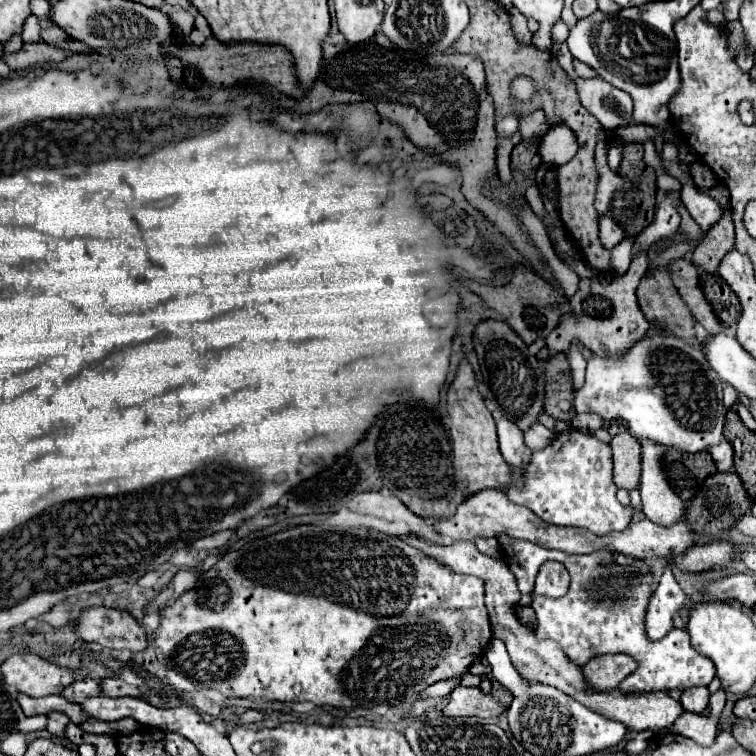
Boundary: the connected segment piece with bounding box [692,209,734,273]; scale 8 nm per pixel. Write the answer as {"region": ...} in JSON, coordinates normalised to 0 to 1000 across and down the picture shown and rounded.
{"region":[[[958,276],[952,292],[942,298],[934,306],[934,316],[929,316],[918,335],[915,335],[915,348],[929,353],[934,361],[947,361],[952,343],[958,340],[960,332],[966,332],[971,324],[971,292],[966,276]]]}

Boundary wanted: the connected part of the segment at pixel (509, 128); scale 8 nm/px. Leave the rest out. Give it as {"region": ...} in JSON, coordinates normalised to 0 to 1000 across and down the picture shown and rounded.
{"region":[[[680,155],[656,157],[656,176],[659,181],[677,181],[685,173],[685,160]]]}

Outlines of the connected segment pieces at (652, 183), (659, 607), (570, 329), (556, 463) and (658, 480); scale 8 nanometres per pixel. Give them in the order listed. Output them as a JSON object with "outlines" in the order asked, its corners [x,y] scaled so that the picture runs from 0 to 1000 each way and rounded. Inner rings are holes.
{"outlines":[[[[828,189],[823,197],[823,218],[820,218],[820,231],[831,234],[833,247],[823,250],[812,258],[812,266],[807,271],[807,284],[828,303],[828,311],[844,311],[849,303],[854,303],[862,290],[865,290],[865,279],[868,279],[868,231],[862,226],[862,221],[852,218],[849,213],[852,205],[852,194],[844,189]]],[[[878,747],[873,771],[862,784],[854,808],[854,840],[860,845],[876,845],[892,827],[892,813],[905,803],[907,784],[899,779],[897,769],[892,766],[889,747]]],[[[844,332],[836,340],[831,361],[820,364],[820,366],[812,366],[812,374],[820,374],[820,393],[812,396],[815,398],[812,414],[807,419],[796,422],[796,425],[788,425],[786,419],[775,419],[775,417],[762,417],[759,411],[749,414],[749,417],[741,419],[741,427],[735,430],[735,435],[722,446],[722,459],[730,467],[743,467],[743,464],[749,464],[754,459],[757,448],[765,448],[767,454],[772,454],[780,464],[786,464],[791,470],[810,470],[810,467],[828,464],[841,448],[849,448],[852,438],[857,438],[860,427],[852,422],[852,417],[849,417],[847,406],[844,406],[841,380],[844,380],[847,369],[852,366],[854,353],[857,353],[857,337],[854,337],[854,332]]],[[[751,567],[741,573],[725,591],[706,597],[693,618],[693,642],[675,644],[669,657],[698,671],[722,692],[778,697],[788,708],[825,702],[836,692],[839,671],[823,668],[815,660],[810,634],[810,599],[804,586],[794,586],[783,573]]],[[[849,583],[849,631],[847,657],[852,681],[870,694],[889,694],[905,687],[905,663],[884,644],[878,628],[873,628],[873,597],[878,589]]]]}

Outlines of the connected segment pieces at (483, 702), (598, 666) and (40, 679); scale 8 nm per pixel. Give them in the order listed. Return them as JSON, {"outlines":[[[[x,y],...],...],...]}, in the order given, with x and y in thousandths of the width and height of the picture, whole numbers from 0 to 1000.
{"outlines":[[[[651,901],[651,914],[643,919],[632,909],[606,906],[595,917],[595,930],[585,938],[585,946],[606,948],[606,946],[630,946],[630,948],[656,948],[667,943],[677,930],[677,917]]],[[[817,864],[817,866],[791,866],[788,872],[778,874],[770,882],[770,890],[775,906],[783,909],[786,914],[807,914],[815,909],[815,903],[820,903],[820,898],[833,893],[839,885],[841,877],[836,877],[831,866]]],[[[42,864],[11,869],[3,877],[3,893],[11,906],[40,922],[79,917],[82,909],[87,909],[98,898],[98,888],[69,880]]]]}

